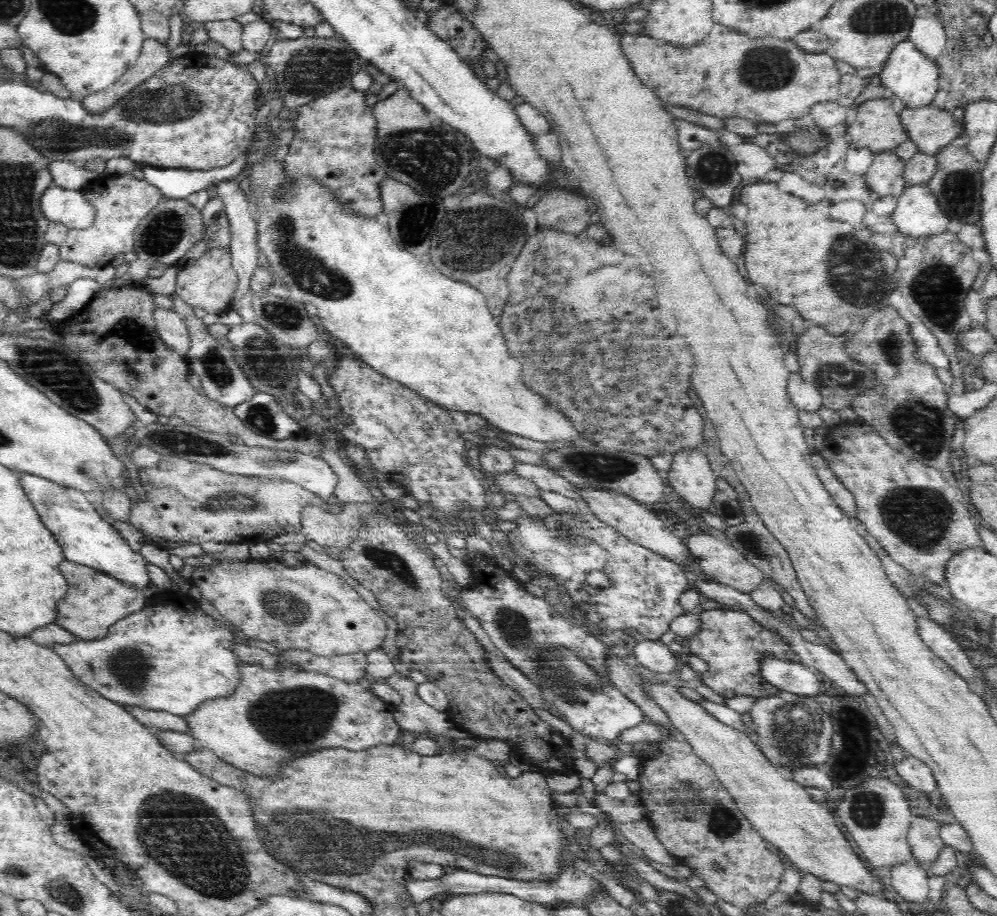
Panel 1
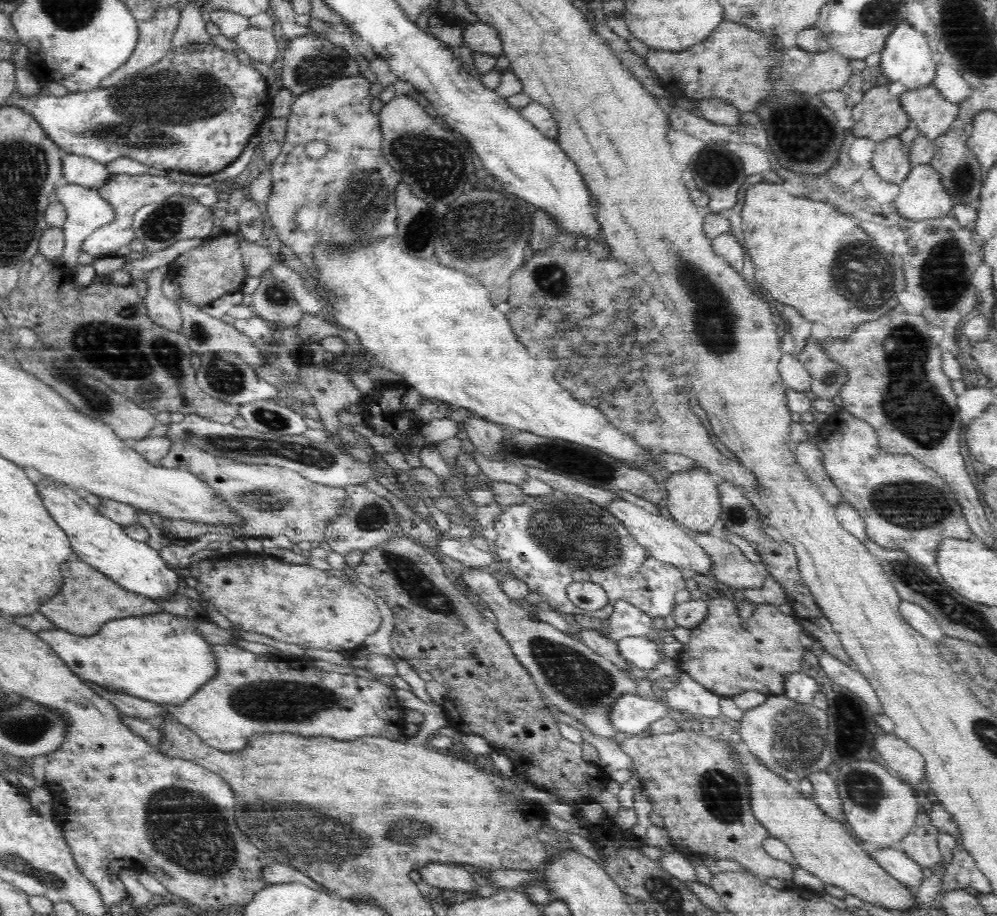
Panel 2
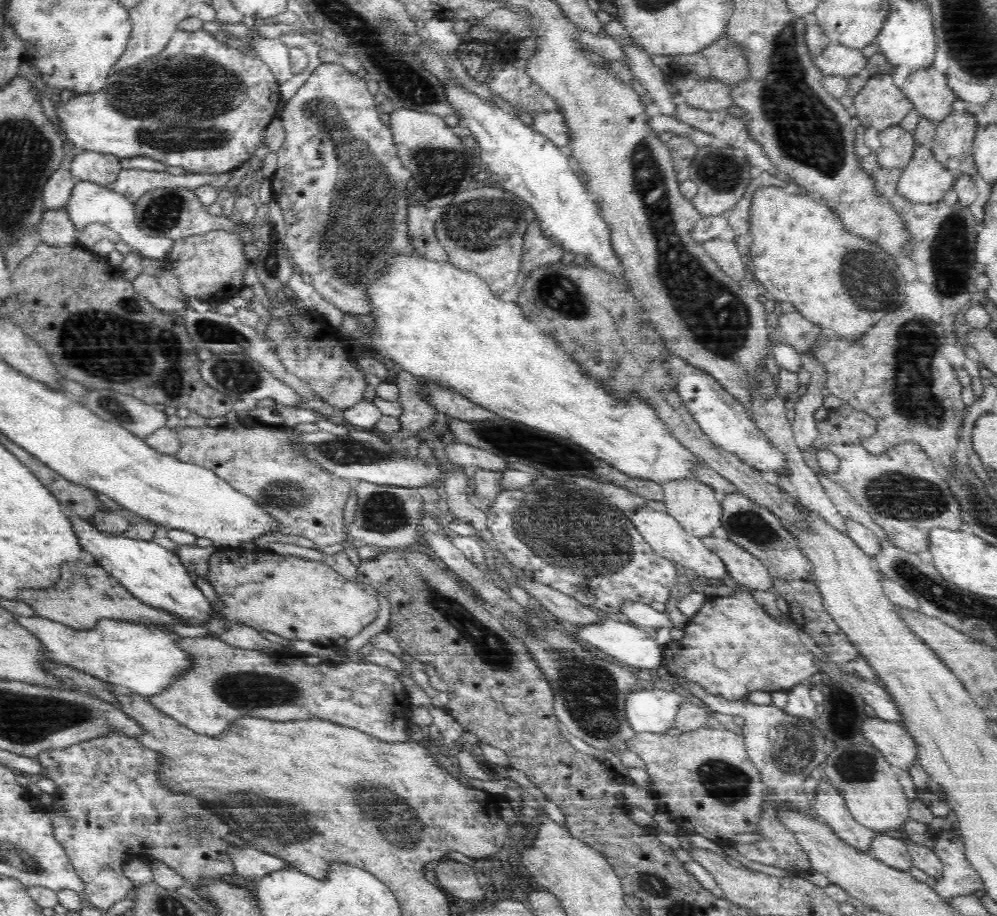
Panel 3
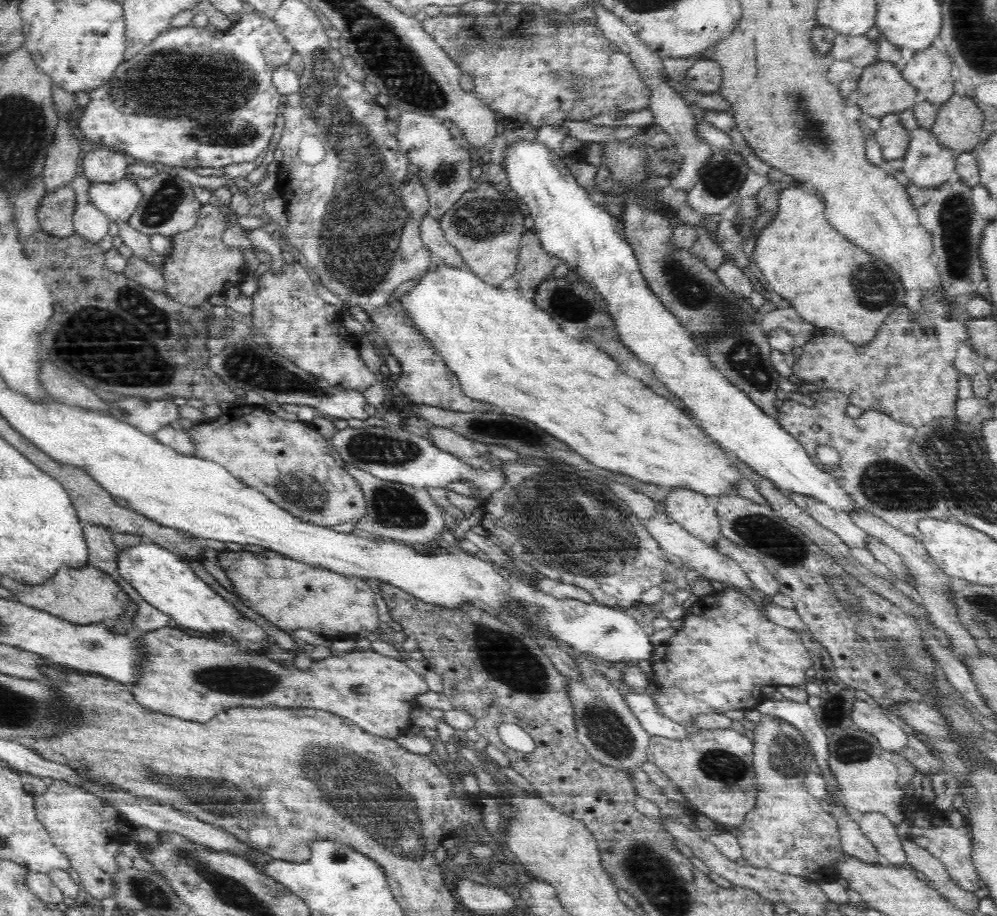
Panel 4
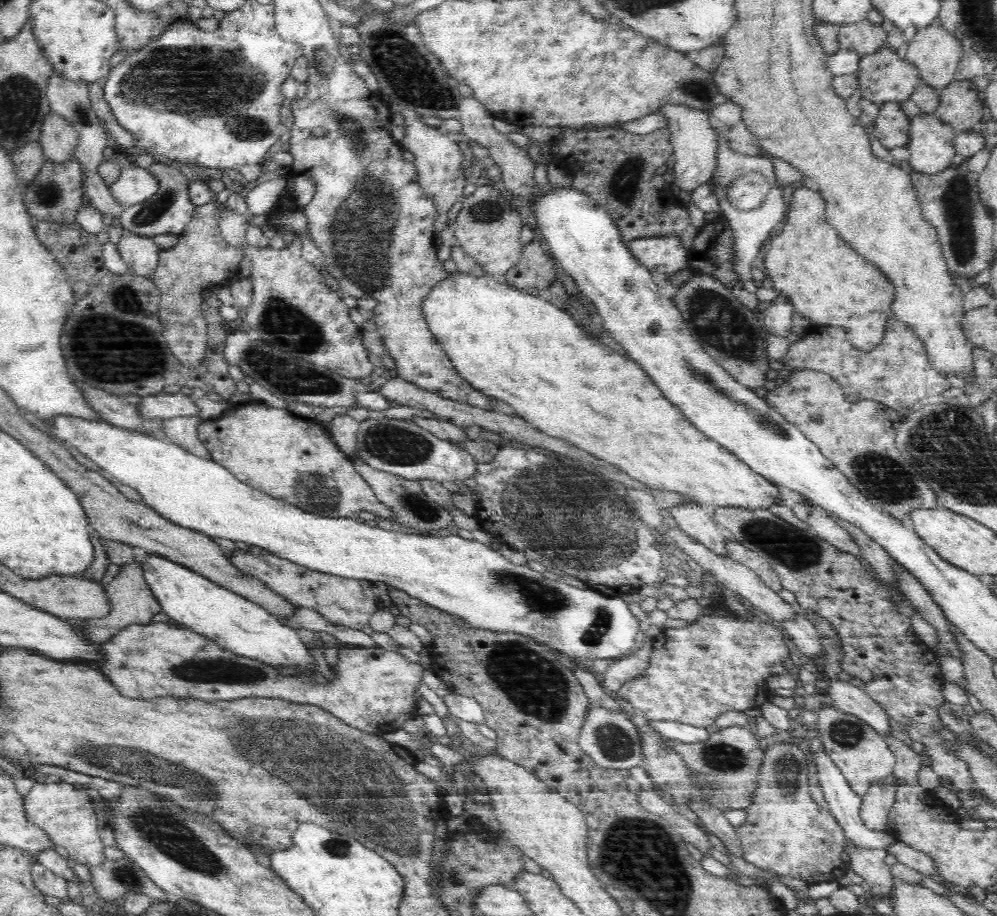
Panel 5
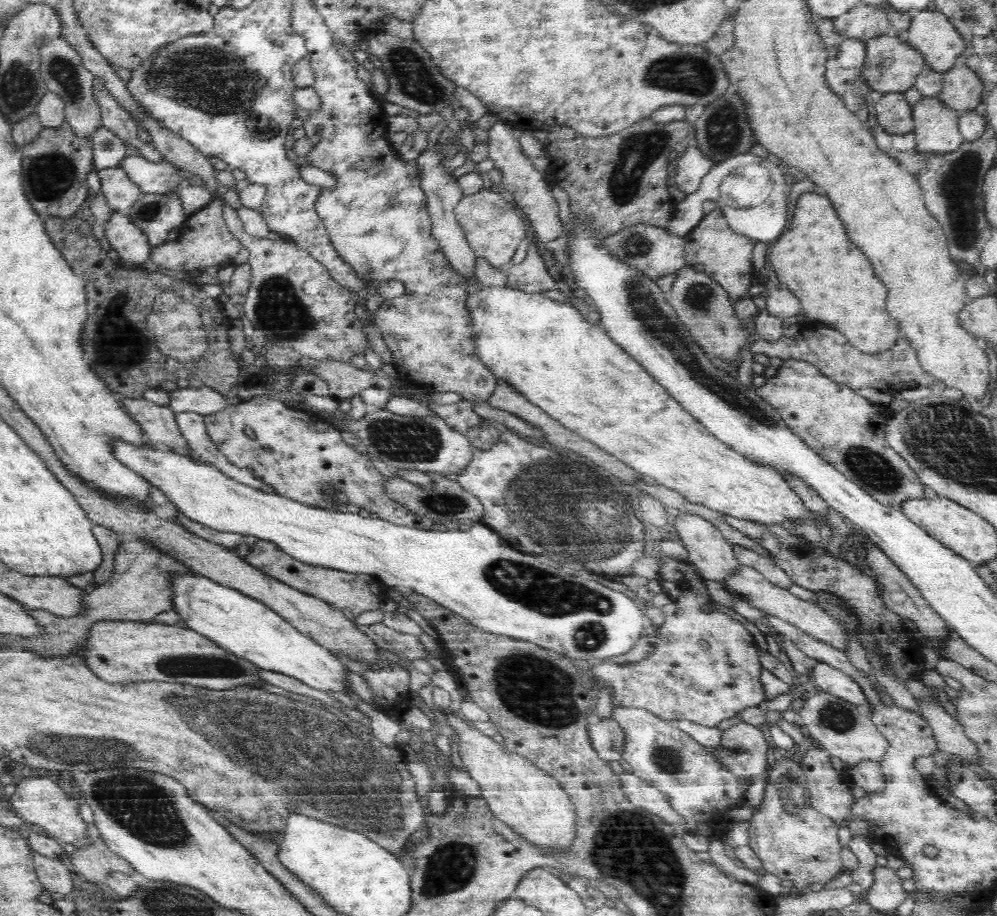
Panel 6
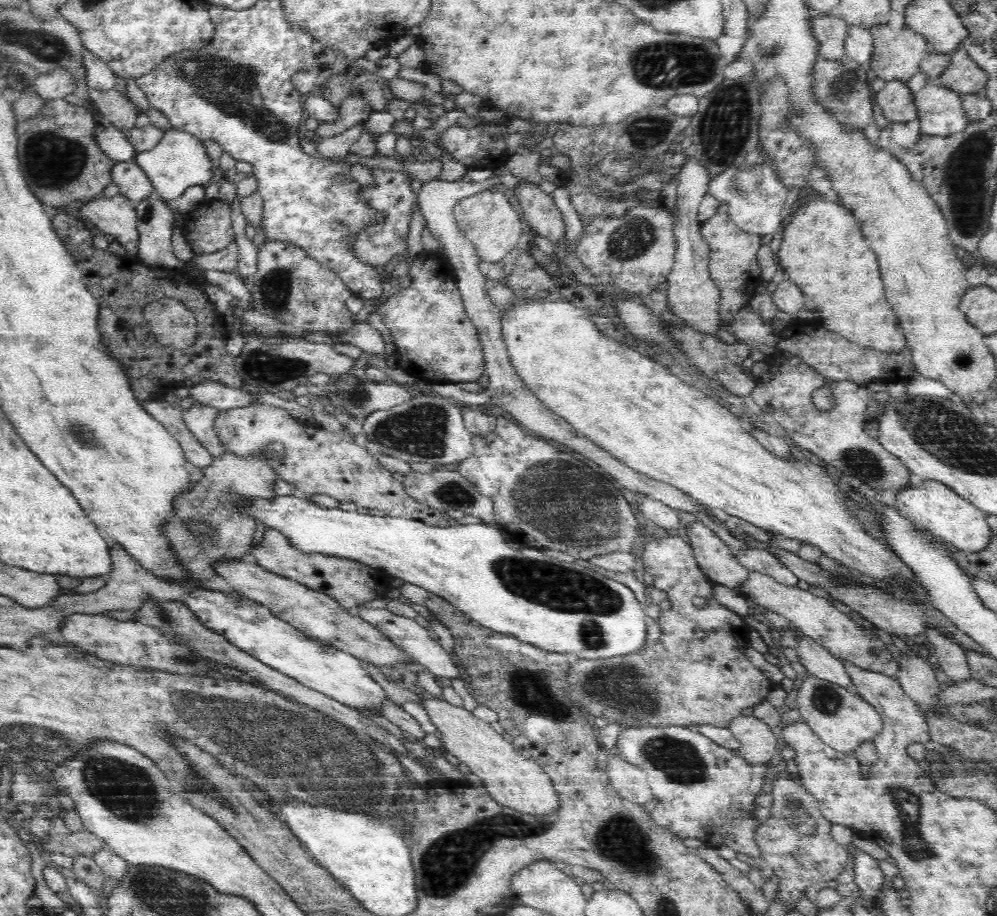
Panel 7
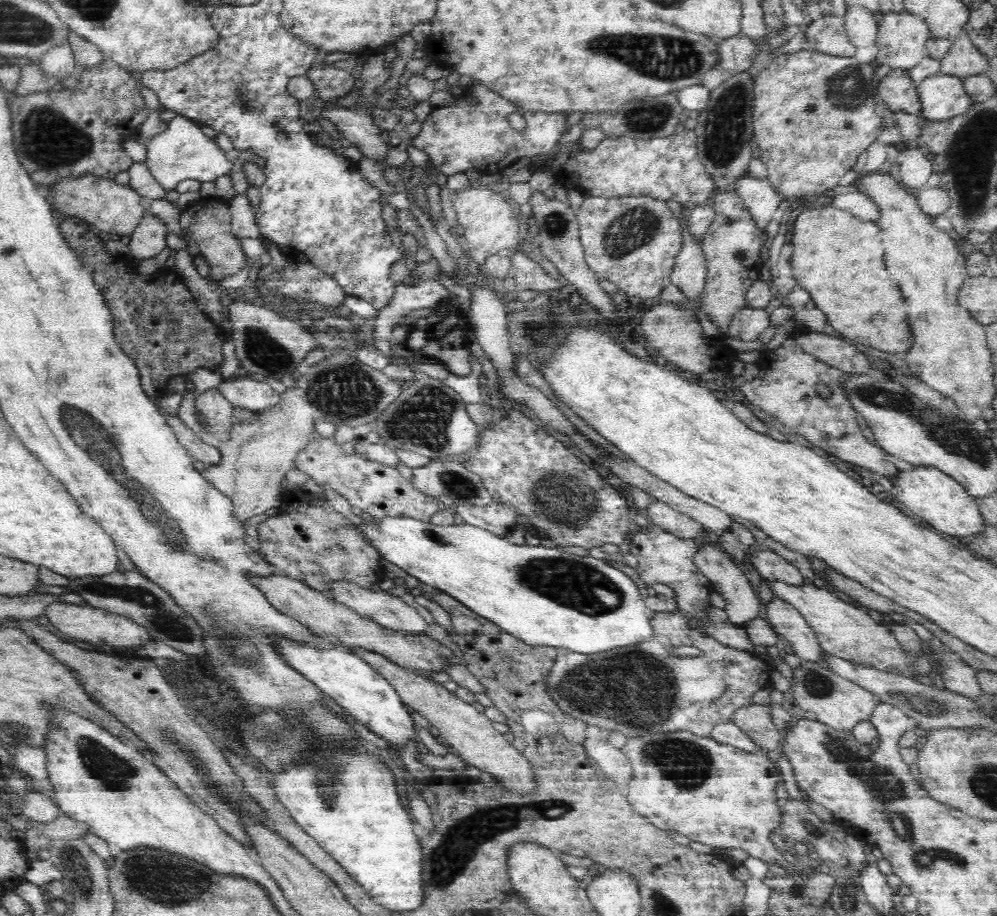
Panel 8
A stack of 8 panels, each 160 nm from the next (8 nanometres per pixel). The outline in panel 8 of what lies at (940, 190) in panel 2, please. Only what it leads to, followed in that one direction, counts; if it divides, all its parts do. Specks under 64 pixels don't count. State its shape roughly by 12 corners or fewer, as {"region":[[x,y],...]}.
{"region":[[958,74],[917,84],[920,115],[948,119],[971,105]]}

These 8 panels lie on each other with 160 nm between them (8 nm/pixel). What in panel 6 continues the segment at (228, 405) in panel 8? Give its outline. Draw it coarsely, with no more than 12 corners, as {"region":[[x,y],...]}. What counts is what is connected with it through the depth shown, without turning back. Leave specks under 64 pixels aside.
{"region":[[177,413],[187,445],[202,463],[218,468],[236,482],[256,490],[274,489],[238,468],[209,439],[204,417]]}

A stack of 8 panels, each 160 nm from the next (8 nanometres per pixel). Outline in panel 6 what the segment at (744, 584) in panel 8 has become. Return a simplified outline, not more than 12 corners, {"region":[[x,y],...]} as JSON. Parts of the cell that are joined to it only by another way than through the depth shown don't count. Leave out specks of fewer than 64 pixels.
{"region":[[682,513],[674,526],[705,580],[739,572],[733,545],[708,520]]}

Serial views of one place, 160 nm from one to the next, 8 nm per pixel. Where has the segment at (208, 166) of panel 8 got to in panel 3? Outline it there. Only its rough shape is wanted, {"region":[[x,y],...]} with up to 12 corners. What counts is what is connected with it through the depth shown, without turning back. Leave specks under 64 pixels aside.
{"region":[[77,180],[67,213],[80,233],[99,222],[132,252],[164,260],[174,241],[148,236],[127,195]]}

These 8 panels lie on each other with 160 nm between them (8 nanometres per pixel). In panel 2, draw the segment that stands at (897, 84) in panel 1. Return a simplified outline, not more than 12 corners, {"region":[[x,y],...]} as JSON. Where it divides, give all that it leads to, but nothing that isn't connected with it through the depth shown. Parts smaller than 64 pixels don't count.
{"region":[[906,20],[881,53],[889,82],[918,90],[933,82],[937,57]]}

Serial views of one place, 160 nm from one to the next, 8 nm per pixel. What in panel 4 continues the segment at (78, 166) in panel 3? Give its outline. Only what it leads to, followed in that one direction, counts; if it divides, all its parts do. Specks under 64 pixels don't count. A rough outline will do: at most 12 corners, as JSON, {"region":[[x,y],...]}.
{"region":[[110,147],[92,149],[80,168],[92,183],[124,179],[126,154]]}

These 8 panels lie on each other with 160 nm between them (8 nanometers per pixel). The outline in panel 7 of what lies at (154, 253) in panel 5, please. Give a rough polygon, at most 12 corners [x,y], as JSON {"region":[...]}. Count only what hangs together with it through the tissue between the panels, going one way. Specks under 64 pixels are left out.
{"region":[[125,196],[79,214],[138,258],[137,212]]}

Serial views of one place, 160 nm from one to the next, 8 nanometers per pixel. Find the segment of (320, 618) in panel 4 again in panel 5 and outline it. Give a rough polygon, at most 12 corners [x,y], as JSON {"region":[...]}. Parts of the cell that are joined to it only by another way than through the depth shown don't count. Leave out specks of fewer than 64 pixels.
{"region":[[254,545],[228,559],[324,620],[364,630],[382,607],[366,579],[308,569]]}

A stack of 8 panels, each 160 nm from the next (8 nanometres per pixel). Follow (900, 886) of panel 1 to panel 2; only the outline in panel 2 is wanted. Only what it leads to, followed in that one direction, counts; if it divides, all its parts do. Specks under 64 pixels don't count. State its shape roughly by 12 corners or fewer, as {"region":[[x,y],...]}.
{"region":[[880,846],[874,860],[904,886],[917,888],[922,867],[895,846]]}

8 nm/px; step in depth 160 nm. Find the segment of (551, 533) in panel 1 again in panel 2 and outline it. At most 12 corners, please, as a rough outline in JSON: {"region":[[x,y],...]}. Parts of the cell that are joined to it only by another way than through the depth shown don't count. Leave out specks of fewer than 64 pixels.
{"region":[[528,495],[494,527],[506,571],[569,617],[572,582],[668,616],[686,589],[605,507]]}

